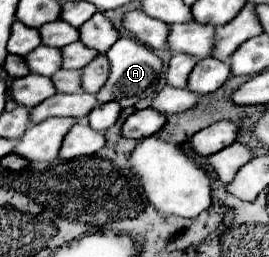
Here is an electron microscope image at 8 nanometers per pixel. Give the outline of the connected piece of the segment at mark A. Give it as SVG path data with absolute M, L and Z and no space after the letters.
M119 38L109 50L107 50L107 58L111 62L111 74L107 84L97 92L97 100L99 104L105 102L119 102L123 108L135 106L139 100L143 100L145 96L153 94L159 86L159 80L163 76L163 62L159 56L153 54L153 50L145 48L145 44L141 44L139 40L131 38Z

